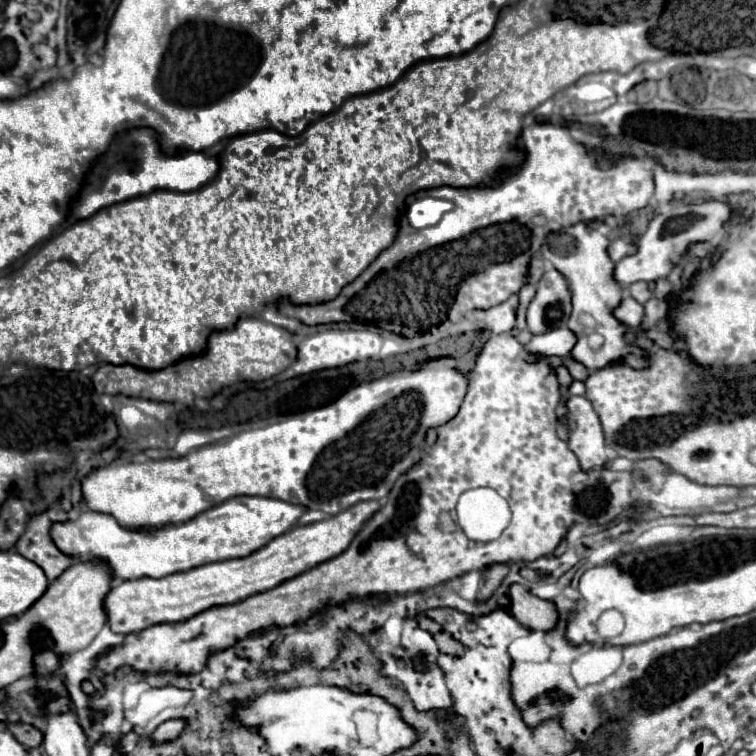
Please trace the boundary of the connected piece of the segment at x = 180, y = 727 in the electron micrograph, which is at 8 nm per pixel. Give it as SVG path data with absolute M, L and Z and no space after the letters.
M169 719L161 725L157 725L157 729L151 733L151 743L159 745L159 743L171 743L175 739L179 739L179 735L183 735L187 721L185 719Z

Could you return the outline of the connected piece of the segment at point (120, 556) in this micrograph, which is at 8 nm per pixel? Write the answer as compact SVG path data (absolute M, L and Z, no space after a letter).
M233 497L223 505L217 505L191 521L181 525L169 525L155 531L133 531L121 527L111 515L87 511L75 521L57 523L51 529L55 545L73 557L81 559L105 559L111 565L115 579L141 579L141 577L165 577L179 571L189 571L213 561L227 561L247 557L259 547L265 547L271 539L283 535L295 527L307 507L299 507L281 499L269 497Z

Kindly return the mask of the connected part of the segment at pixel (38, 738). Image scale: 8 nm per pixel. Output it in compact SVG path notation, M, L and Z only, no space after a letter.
M9 723L9 731L15 735L15 739L27 747L39 747L43 743L43 733L33 727L33 725L25 725L25 723Z

